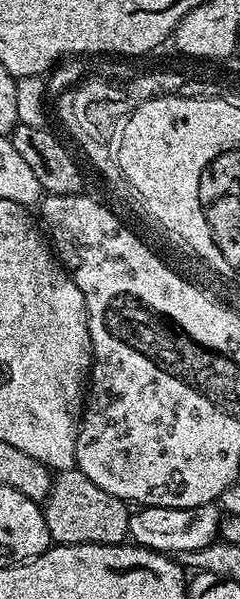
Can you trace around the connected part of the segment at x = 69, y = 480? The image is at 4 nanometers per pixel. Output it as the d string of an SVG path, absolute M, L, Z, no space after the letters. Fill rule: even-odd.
M79 469L63 470L54 477L53 489L43 503L47 532L54 543L111 544L120 546L129 538L130 507L121 498L103 492Z

